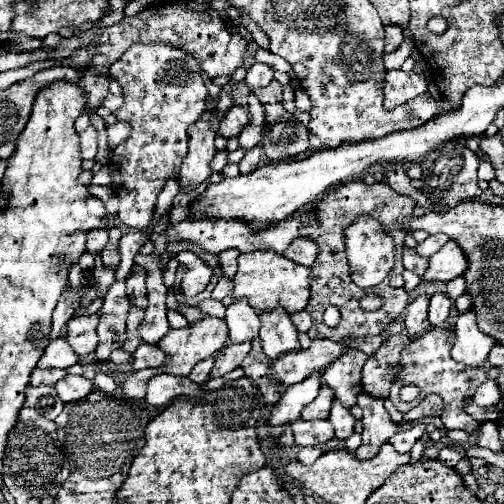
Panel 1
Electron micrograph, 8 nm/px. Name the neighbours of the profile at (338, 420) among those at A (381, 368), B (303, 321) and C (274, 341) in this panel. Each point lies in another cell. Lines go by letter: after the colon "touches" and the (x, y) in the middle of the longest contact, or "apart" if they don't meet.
A: apart
B: apart
C: apart

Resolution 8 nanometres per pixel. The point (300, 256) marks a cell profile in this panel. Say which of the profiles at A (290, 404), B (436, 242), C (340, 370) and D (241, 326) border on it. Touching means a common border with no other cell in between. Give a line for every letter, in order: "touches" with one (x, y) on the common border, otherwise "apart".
A: apart
B: apart
C: apart
D: apart

